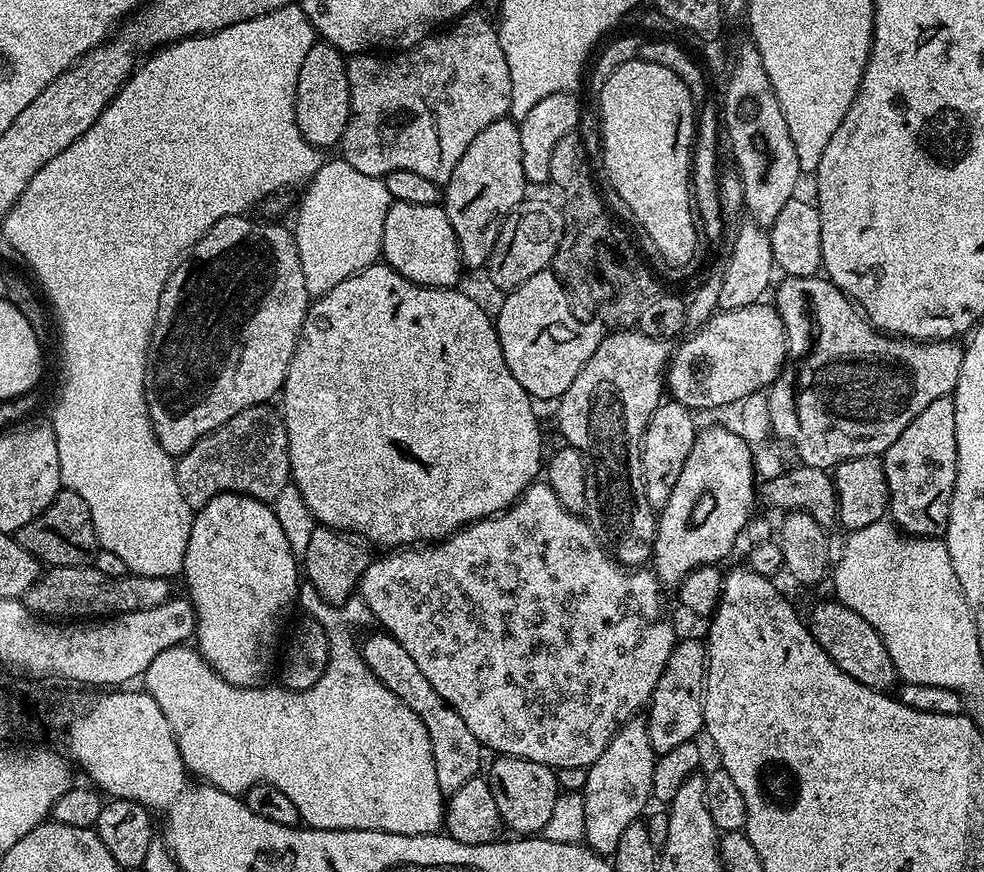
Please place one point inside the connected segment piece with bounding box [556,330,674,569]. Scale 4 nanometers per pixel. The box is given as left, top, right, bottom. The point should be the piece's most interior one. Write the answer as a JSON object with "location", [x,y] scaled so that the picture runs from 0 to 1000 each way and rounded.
{"location":[613,475]}

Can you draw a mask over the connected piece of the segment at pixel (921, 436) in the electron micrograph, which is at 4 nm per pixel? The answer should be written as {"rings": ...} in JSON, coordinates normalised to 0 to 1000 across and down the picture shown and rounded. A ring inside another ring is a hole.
{"rings":[[[958,454],[945,461],[896,521],[902,553],[905,600],[925,615],[955,617],[963,609],[972,552],[974,498],[970,498],[970,461]]]}

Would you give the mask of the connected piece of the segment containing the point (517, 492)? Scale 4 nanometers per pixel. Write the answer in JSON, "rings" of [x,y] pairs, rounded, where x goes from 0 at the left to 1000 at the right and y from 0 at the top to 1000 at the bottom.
{"rings":[[[383,300],[377,303],[374,307],[368,308],[367,312],[361,312],[356,319],[343,323],[343,328],[339,328],[339,333],[335,333],[329,339],[320,341],[314,347],[309,373],[305,375],[305,389],[301,392],[301,400],[289,435],[289,444],[287,446],[289,468],[287,467],[287,476],[291,498],[293,499],[293,519],[295,521],[295,534],[297,536],[296,554],[299,556],[299,560],[301,555],[302,562],[305,563],[302,564],[304,572],[309,573],[311,580],[315,580],[319,594],[328,604],[341,606],[345,610],[357,610],[358,614],[369,617],[375,625],[381,626],[383,630],[385,630],[384,627],[390,628],[386,631],[402,631],[408,626],[427,626],[432,622],[449,619],[452,615],[457,615],[460,610],[465,610],[468,606],[473,606],[474,602],[481,601],[483,596],[493,596],[495,592],[502,592],[513,587],[543,554],[546,547],[548,547],[545,546],[548,541],[550,545],[551,529],[554,526],[555,518],[549,515],[553,509],[553,505],[549,501],[549,486],[545,483],[544,470],[541,469],[541,463],[543,464],[542,455],[538,454],[537,448],[526,438],[526,433],[522,433],[522,429],[518,429],[518,420],[514,420],[514,411],[510,406],[510,397],[506,392],[506,383],[504,382],[501,364],[499,361],[495,362],[474,336],[467,334],[463,330],[434,330],[428,326],[422,326],[413,319],[409,319],[409,314],[404,314],[399,307],[394,306],[393,303]]]}

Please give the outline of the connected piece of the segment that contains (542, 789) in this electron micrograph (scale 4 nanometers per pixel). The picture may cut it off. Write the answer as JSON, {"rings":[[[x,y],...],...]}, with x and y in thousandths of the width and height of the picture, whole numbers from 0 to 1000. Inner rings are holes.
{"rings":[[[525,867],[503,868],[500,877],[495,877],[494,893],[502,920],[506,920],[506,933],[513,951],[521,950],[524,956],[549,956],[563,933],[563,920],[571,907],[565,900],[566,886],[551,874],[539,874]],[[496,885],[496,886],[495,886]]]}

